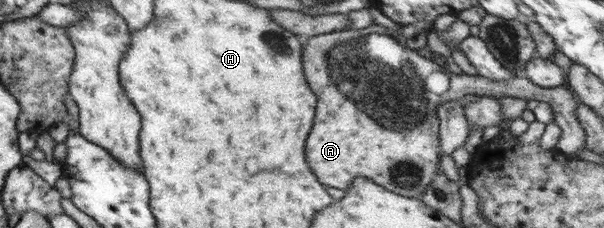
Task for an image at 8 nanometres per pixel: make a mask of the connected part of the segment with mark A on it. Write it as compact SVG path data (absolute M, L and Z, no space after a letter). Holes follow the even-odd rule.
M372 24L371 26L364 27L362 29L346 29L340 31L334 31L332 33L324 33L322 35L316 35L309 37L308 43L302 49L302 67L304 67L304 75L306 75L306 81L308 81L308 87L316 93L316 97L318 97L318 107L316 107L316 119L314 119L314 125L312 125L312 131L310 131L310 137L306 139L306 159L308 159L308 165L310 165L310 169L316 173L316 177L320 179L320 183L324 183L324 185L328 185L328 187L336 187L336 189L348 189L350 187L350 183L356 179L356 177L366 177L366 179L372 179L372 181L376 181L378 185L382 187L386 187L388 191L393 191L397 195L405 196L406 198L413 198L420 200L423 197L424 191L426 191L426 187L432 183L432 179L436 177L436 173L438 173L439 166L439 152L441 151L441 147L439 146L439 117L436 113L438 111L438 107L442 105L442 103L446 103L448 100L460 100L466 94L476 94L478 96L494 96L494 97L518 97L520 99L526 100L536 100L541 101L552 106L552 110L554 110L554 121L557 125L562 129L562 135L558 137L557 147L556 149L562 151L562 153L572 157L574 159L580 159L580 150L582 148L586 148L586 133L582 129L580 125L580 121L576 119L576 115L574 115L574 110L576 110L577 98L574 93L571 93L567 88L564 88L564 85L558 86L555 88L544 88L538 85L534 85L532 81L528 80L524 73L516 75L514 79L510 79L510 81L492 81L492 79L483 78L482 76L476 75L468 75L458 71L454 71L453 69L447 69L436 63L434 59L427 59L422 55L422 53L418 53L416 51L411 51L406 46L406 43L400 36L394 35L396 31L392 31L392 29L386 29L386 27L382 27L382 25ZM362 111L366 111L374 121L378 121L378 123L382 123L386 129L394 129L394 131L386 131L384 127L380 127L378 123L374 123L366 113L362 113Z

